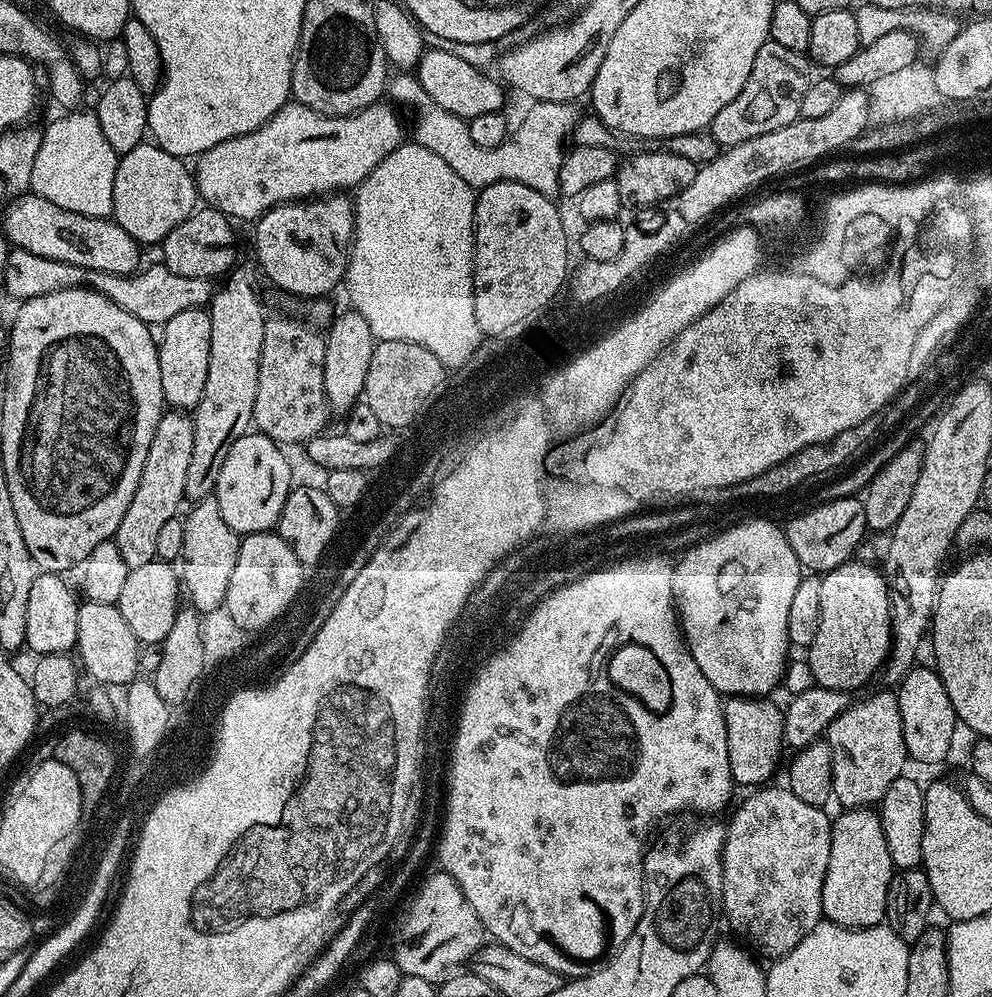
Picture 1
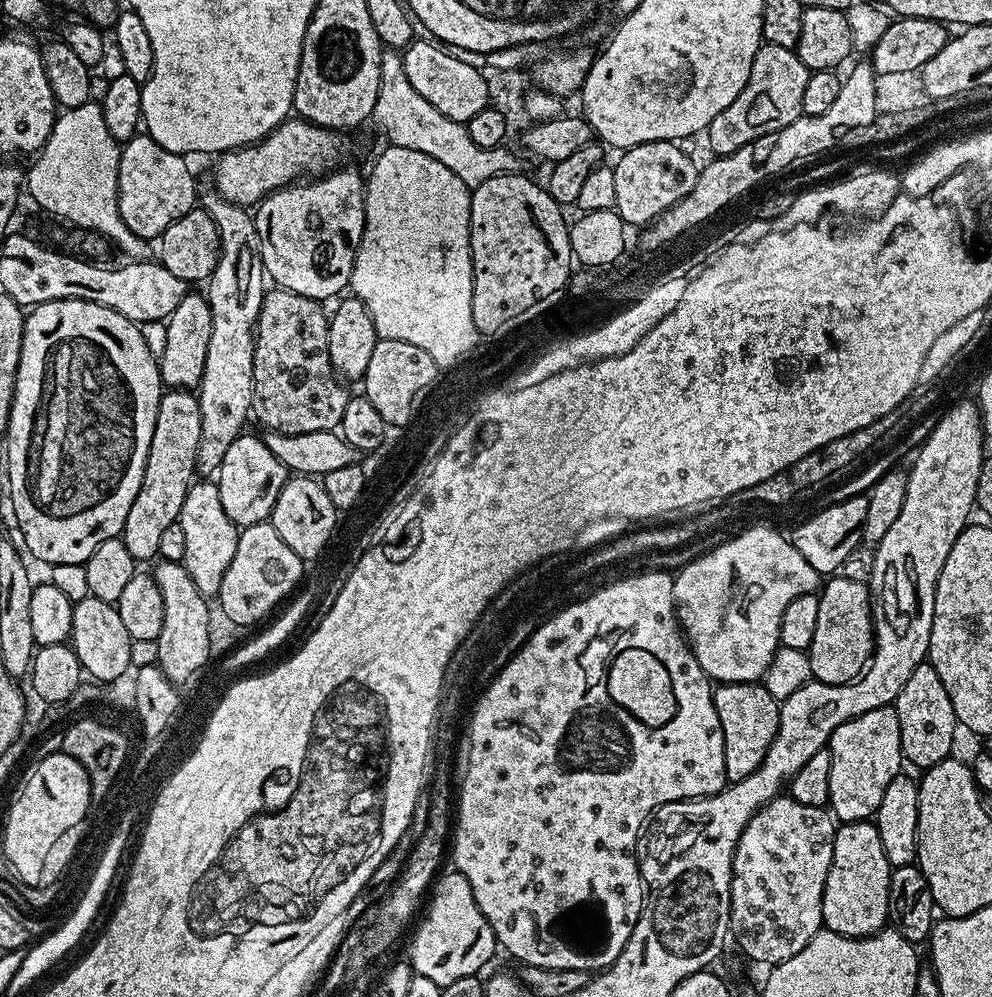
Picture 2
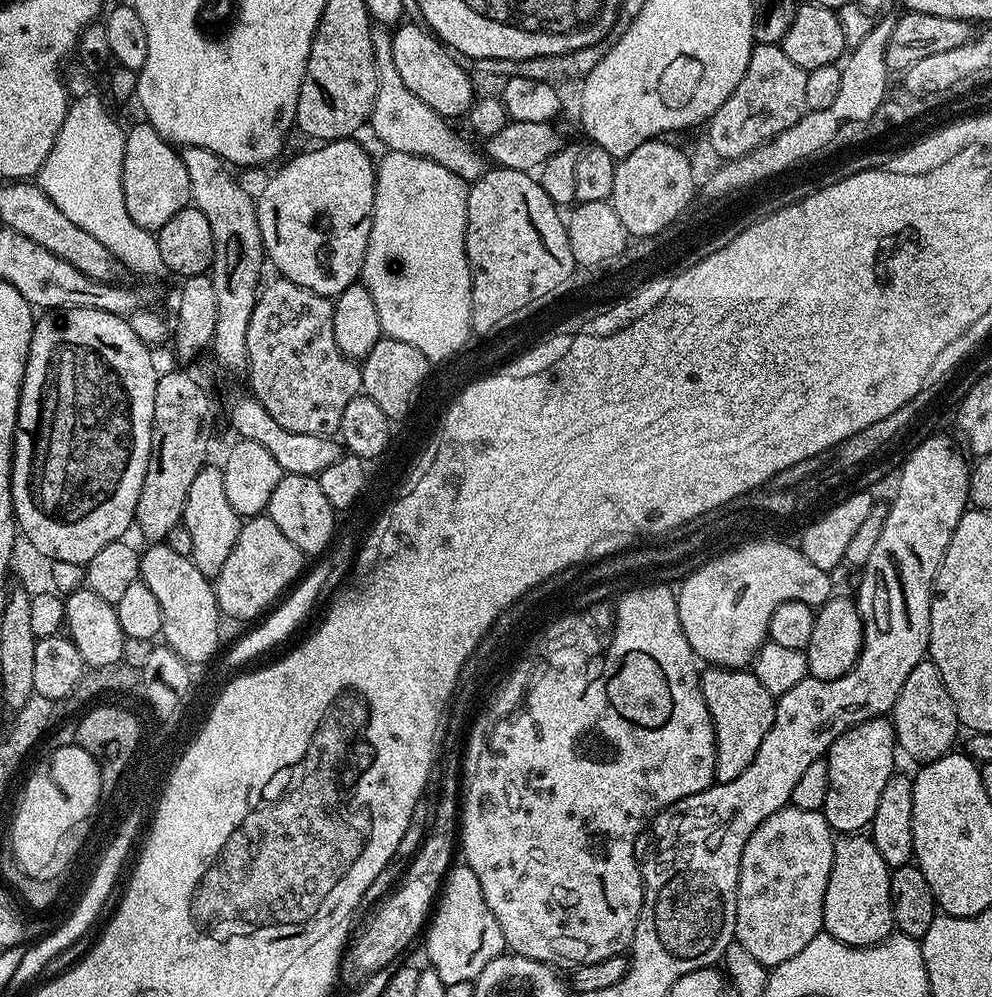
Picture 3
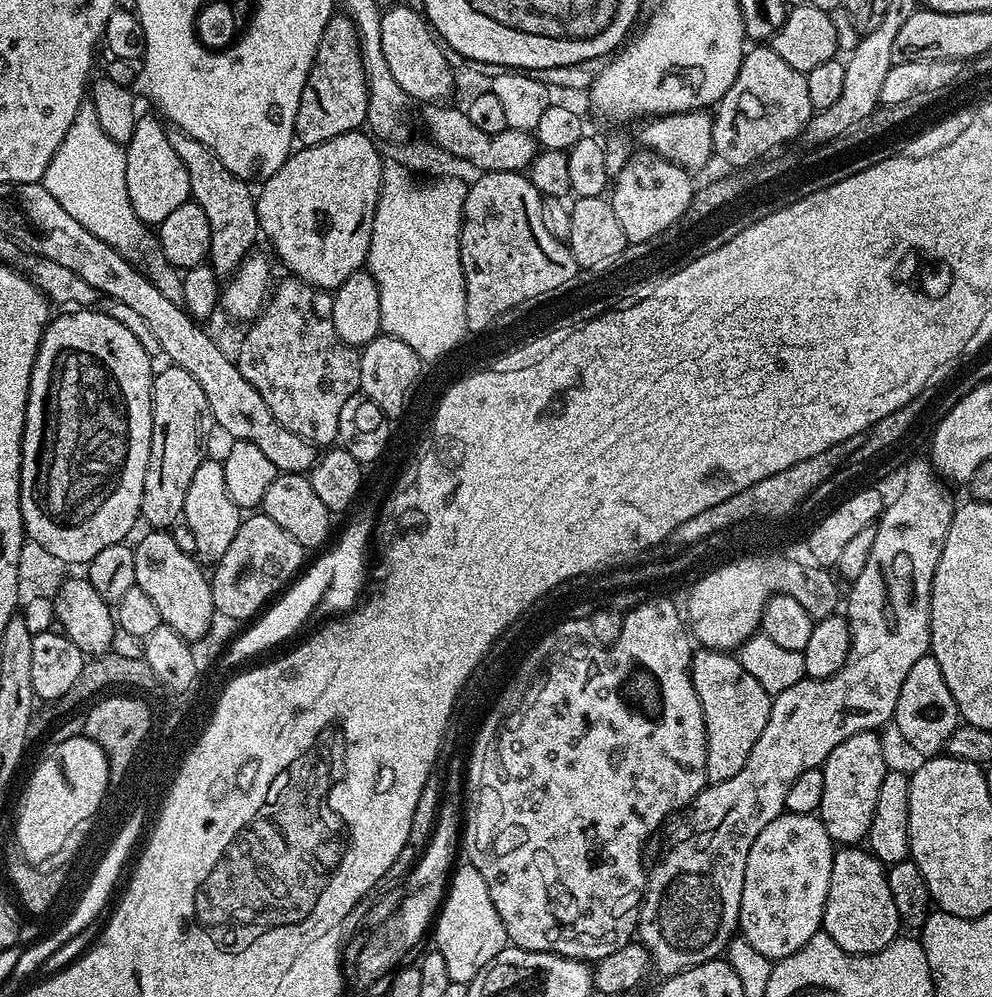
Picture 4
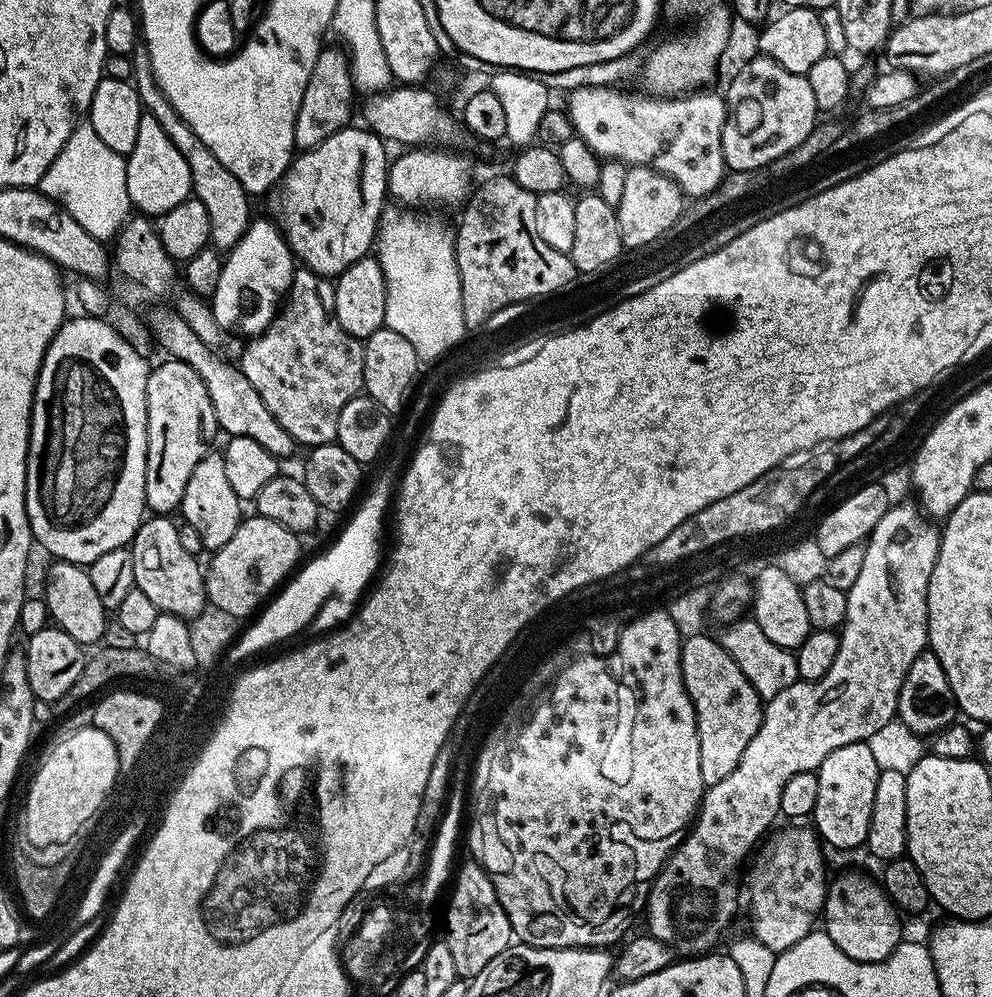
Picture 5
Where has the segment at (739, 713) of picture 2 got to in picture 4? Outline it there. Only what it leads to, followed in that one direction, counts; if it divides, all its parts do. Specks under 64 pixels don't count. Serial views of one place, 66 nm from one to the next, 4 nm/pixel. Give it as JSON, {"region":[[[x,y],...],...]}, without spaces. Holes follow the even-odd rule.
{"region":[[[701,647],[693,651],[692,681],[706,722],[708,784],[726,782],[726,778],[734,778],[734,774],[746,766],[754,742],[762,738],[762,730],[766,730],[766,722],[770,722],[774,697],[741,666],[735,655],[717,652],[714,648]]]}

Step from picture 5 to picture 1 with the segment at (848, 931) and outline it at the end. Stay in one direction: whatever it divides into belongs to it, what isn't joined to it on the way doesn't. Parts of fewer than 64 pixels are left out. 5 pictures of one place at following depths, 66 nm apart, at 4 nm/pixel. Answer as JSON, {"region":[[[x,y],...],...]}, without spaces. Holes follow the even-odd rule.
{"region":[[[849,808],[832,820],[830,862],[822,886],[822,916],[847,928],[872,928],[885,919],[886,894],[892,880],[890,850],[886,850],[886,834],[882,834],[879,811]]]}

